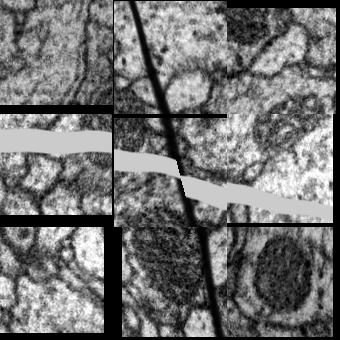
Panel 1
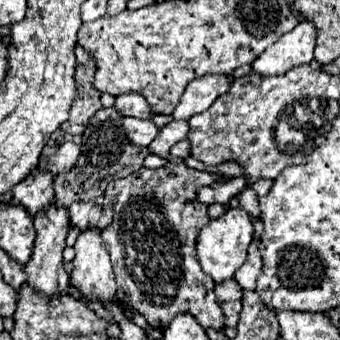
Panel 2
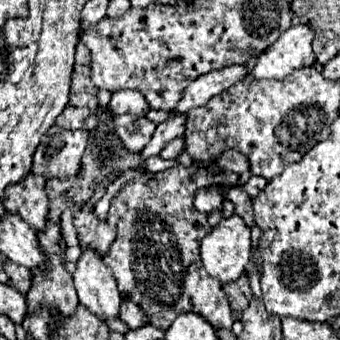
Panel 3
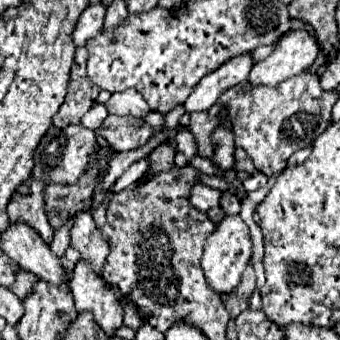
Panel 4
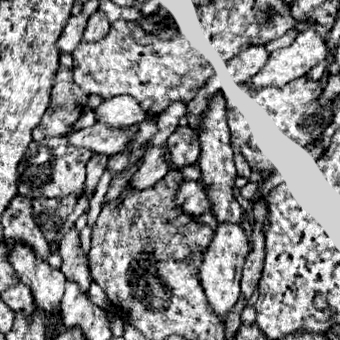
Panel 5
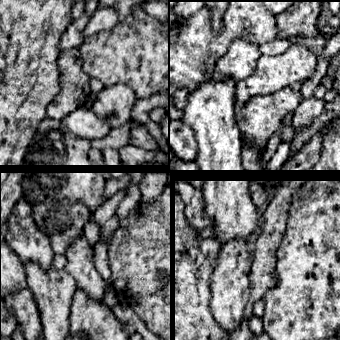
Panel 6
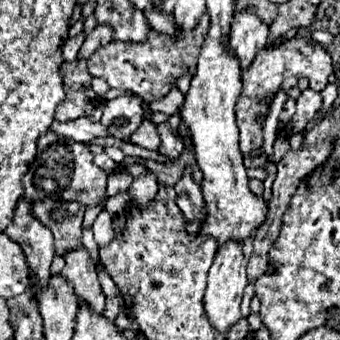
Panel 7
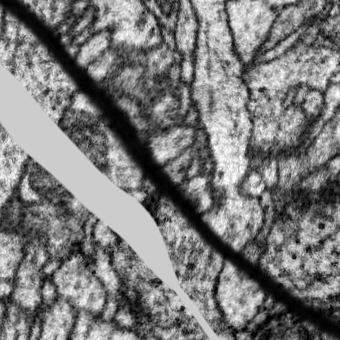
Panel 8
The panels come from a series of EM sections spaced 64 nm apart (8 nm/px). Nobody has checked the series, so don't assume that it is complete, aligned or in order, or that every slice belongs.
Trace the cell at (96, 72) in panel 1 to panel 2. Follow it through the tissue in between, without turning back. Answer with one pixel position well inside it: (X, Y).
(89, 100)

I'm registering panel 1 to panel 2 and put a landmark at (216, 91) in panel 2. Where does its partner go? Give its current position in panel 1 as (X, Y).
(207, 88)

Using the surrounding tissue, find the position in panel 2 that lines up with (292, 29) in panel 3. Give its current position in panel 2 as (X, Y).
(293, 30)

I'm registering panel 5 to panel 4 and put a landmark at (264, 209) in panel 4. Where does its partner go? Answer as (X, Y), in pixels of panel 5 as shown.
(258, 216)

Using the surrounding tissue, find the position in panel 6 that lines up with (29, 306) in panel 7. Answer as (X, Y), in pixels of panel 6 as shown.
(28, 307)

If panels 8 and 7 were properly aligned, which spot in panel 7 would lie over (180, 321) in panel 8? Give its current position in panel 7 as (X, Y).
(171, 335)

